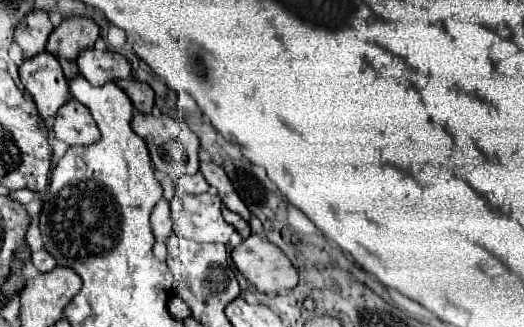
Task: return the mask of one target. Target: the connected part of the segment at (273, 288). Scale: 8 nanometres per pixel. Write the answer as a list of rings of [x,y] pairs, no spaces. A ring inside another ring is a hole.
[[[250,235],[238,245],[232,251],[232,261],[260,293],[278,293],[298,285],[298,271],[290,259],[274,243],[258,235]]]

